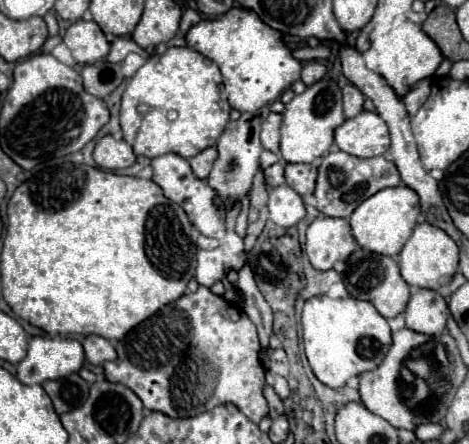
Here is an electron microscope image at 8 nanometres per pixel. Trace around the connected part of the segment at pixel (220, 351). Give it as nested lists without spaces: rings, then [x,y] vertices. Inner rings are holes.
[[[199,287],[195,293],[185,293],[177,301],[165,305],[161,311],[131,329],[121,341],[115,343],[117,359],[105,361],[105,377],[111,383],[129,387],[151,411],[161,411],[169,417],[195,417],[221,403],[233,403],[247,419],[259,423],[267,415],[267,401],[263,397],[265,371],[259,363],[257,329],[241,307],[225,301],[221,295]]]

